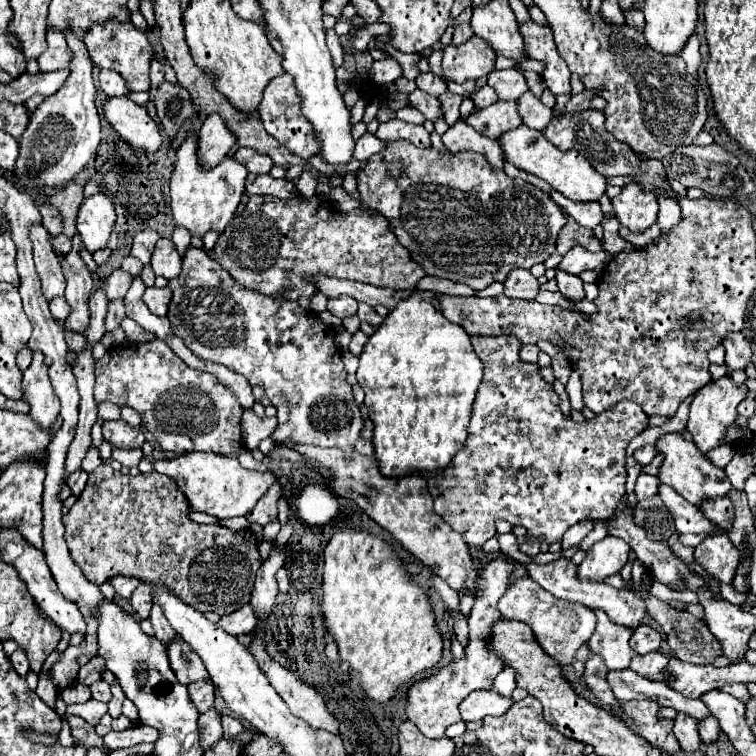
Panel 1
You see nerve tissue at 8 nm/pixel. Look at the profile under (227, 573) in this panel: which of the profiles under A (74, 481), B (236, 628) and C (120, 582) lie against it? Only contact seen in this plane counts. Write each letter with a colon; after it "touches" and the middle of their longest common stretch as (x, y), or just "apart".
A: touches (84, 487)
B: touches (235, 610)
C: touches (125, 574)

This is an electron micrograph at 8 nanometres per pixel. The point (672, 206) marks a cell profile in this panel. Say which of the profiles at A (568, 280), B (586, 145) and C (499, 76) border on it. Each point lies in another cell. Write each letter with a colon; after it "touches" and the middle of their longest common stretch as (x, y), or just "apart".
A: apart
B: touches (668, 197)
C: apart

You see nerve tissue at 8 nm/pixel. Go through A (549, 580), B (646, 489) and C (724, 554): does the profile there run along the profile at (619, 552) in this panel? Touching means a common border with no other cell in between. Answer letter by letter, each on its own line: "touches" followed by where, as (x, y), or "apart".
A: touches (586, 579)
B: apart
C: apart

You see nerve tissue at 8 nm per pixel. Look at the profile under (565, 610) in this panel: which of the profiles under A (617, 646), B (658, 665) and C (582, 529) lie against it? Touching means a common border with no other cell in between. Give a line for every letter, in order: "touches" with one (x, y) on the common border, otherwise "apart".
A: touches (594, 628)
B: apart
C: apart

